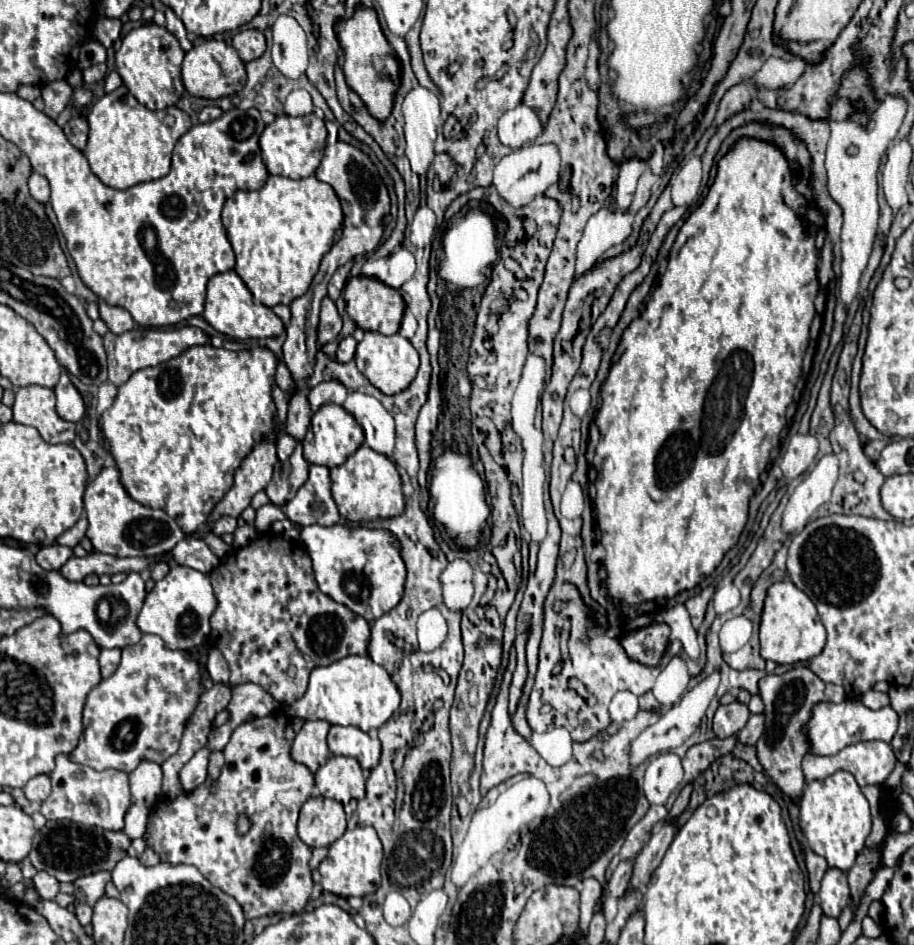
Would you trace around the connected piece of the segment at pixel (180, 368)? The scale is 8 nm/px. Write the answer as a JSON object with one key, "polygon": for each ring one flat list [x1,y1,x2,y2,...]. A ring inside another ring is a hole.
{"polygon":[[205,344,191,346,159,366,137,370,121,384,113,406,101,416,101,426,121,472,121,484,129,496,143,506,165,510,179,522,185,534,197,532,213,506,231,488,241,460,251,452,255,442,273,430,277,410,271,398,275,366,277,358,267,348,231,352]]}

